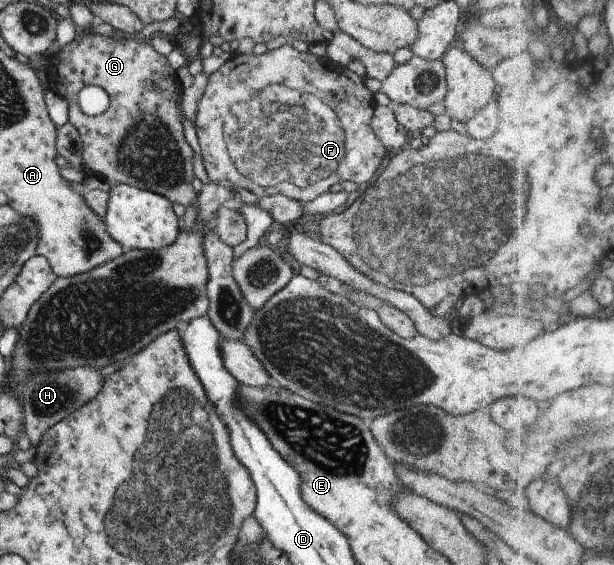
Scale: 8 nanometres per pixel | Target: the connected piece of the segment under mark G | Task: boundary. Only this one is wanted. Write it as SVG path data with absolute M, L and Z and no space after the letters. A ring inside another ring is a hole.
M78 29L77 35L73 38L69 44L60 48L53 58L49 60L49 67L47 68L47 77L49 81L49 86L51 91L61 95L65 98L68 104L68 122L77 130L79 134L79 139L81 142L81 163L84 172L88 175L97 176L103 181L109 184L109 187L116 186L117 184L127 184L131 187L136 187L145 191L150 191L164 198L167 198L172 205L180 205L185 208L187 206L193 206L196 201L197 193L193 190L191 186L192 178L194 174L192 173L192 150L189 144L185 142L183 136L183 126L181 124L182 111L180 110L180 104L177 103L180 94L180 88L175 80L174 72L169 68L166 56L162 56L153 50L149 40L134 40L128 37L114 40L112 37L98 36L93 34L93 32L87 32L87 34L78 35L82 29ZM86 85L96 85L101 88L108 97L108 108L102 114L96 115L95 117L89 117L83 114L81 110L76 106L76 95L79 90Z

